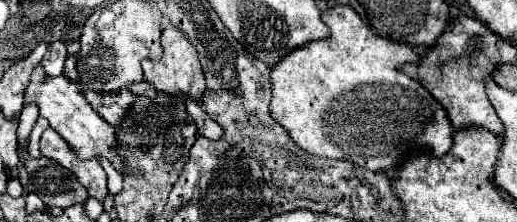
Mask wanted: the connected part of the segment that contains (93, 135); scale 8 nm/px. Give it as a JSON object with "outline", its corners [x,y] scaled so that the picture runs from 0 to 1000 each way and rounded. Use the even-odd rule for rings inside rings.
{"outline":[[[70,293],[58,347],[58,374],[46,410],[46,464],[70,464],[77,491],[77,527],[93,536],[97,572],[132,635],[132,653],[155,698],[155,716],[174,716],[174,707],[205,707],[213,716],[213,734],[236,770],[236,716],[228,698],[221,698],[217,662],[224,653],[221,626],[221,581],[209,572],[209,554],[201,554],[201,536],[193,536],[193,518],[178,491],[178,473],[162,446],[155,392],[135,365],[124,338],[112,347],[97,347],[89,338],[81,293]]]}

